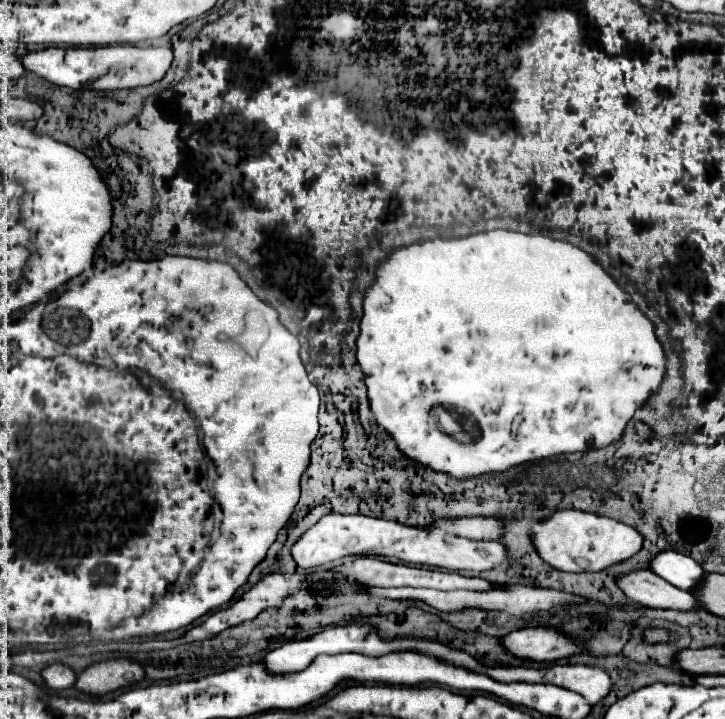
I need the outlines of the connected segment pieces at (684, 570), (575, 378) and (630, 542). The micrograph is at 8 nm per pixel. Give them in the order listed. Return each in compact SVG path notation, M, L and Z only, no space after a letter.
M665 550L653 556L649 560L649 570L681 590L693 590L693 586L705 574L693 558L675 550Z
M421 228L408 230L409 241L424 235L435 240L399 248L377 268L377 282L365 294L361 334L357 338L359 364L365 372L371 412L375 414L377 424L393 434L399 450L433 470L447 472L455 478L465 478L487 472L505 472L511 466L547 458L551 454L595 450L619 440L633 412L647 400L651 392L659 388L665 376L665 354L653 332L653 324L637 310L629 294L623 292L589 254L549 236L491 230L473 236L465 234L467 238L445 236L451 240L441 240L436 238L441 236L433 236Z
M575 508L557 510L535 524L535 550L547 564L563 572L599 572L639 552L641 544L643 538L635 528L607 516Z

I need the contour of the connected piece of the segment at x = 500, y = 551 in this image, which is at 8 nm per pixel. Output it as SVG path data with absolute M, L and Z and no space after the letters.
M329 514L311 526L295 544L293 560L301 568L315 568L335 562L343 556L389 556L405 564L421 564L447 570L491 570L505 562L507 548L501 542L491 540L467 540L465 536L451 536L439 530L421 530L395 520L371 518L371 516L345 516Z

